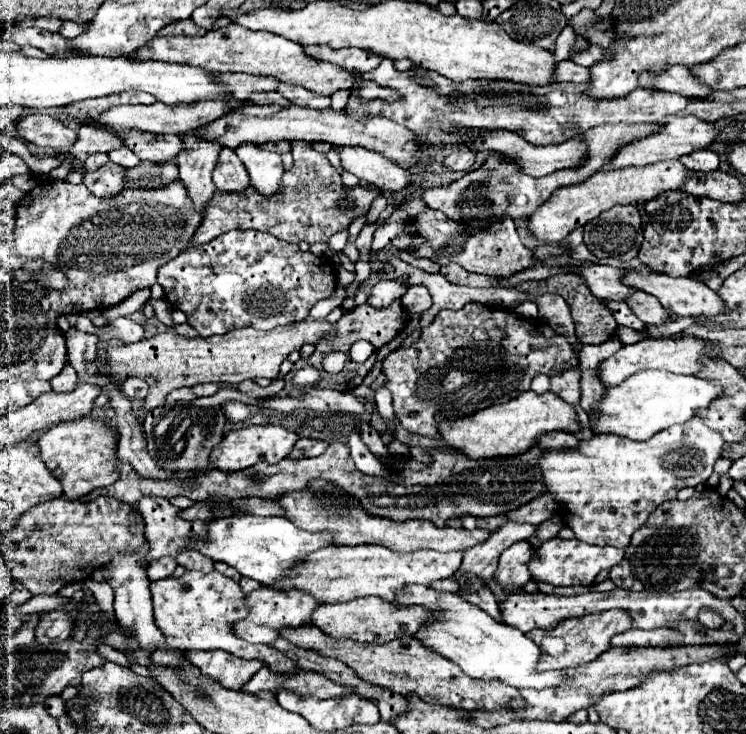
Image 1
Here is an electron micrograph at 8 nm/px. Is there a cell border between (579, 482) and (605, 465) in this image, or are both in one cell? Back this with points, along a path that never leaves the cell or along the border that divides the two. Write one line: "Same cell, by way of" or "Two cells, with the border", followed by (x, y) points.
Same cell, by way of (594, 477)

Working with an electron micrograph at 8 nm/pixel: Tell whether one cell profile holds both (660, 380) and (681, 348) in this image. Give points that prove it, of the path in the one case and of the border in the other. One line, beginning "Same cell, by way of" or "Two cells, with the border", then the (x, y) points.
Two cells, with the border (607, 386), (619, 385), (622, 381), (628, 379), (630, 375), (635, 375), (638, 371), (648, 369), (661, 369), (680, 375), (695, 375)

